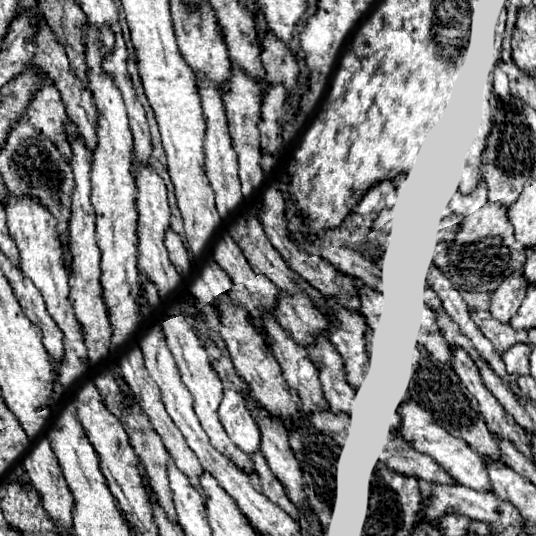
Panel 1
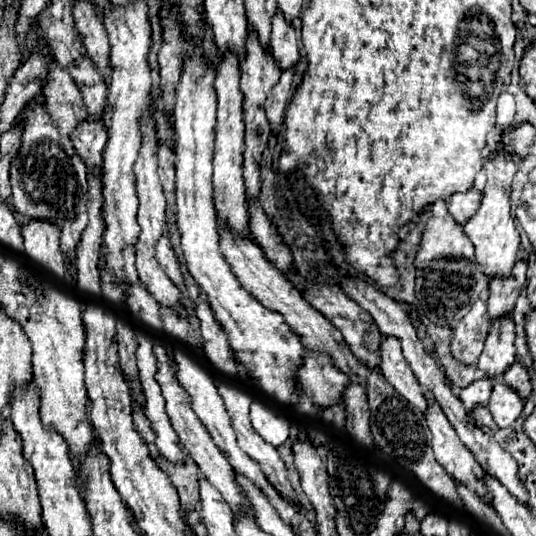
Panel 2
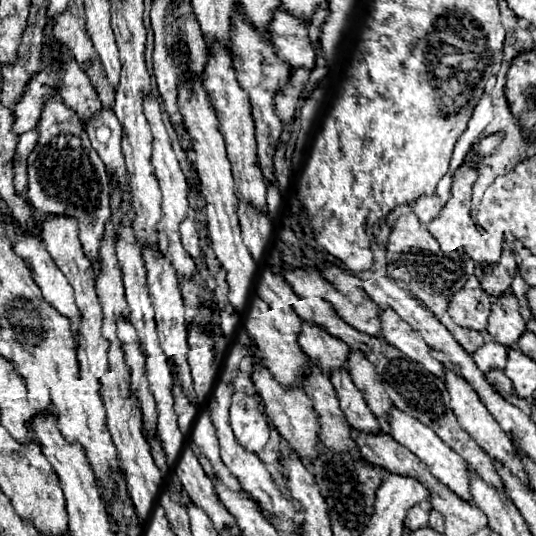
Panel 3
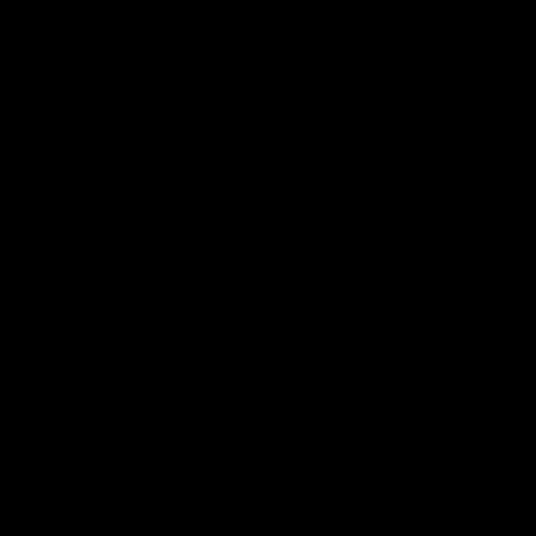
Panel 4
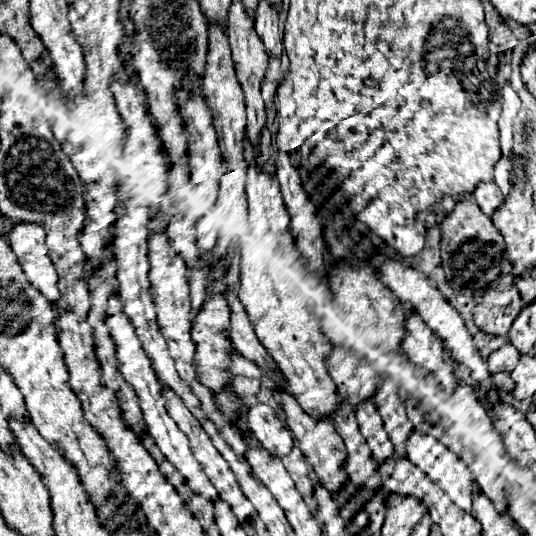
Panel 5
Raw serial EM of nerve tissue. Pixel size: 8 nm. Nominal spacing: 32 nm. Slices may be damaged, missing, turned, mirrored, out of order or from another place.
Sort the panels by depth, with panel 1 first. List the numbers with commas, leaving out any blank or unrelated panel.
1, 2, 3, 5

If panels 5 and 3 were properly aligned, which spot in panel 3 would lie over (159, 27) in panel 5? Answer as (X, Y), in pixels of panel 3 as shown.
(165, 35)

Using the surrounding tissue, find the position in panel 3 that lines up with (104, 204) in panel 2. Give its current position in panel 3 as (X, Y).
(125, 194)

